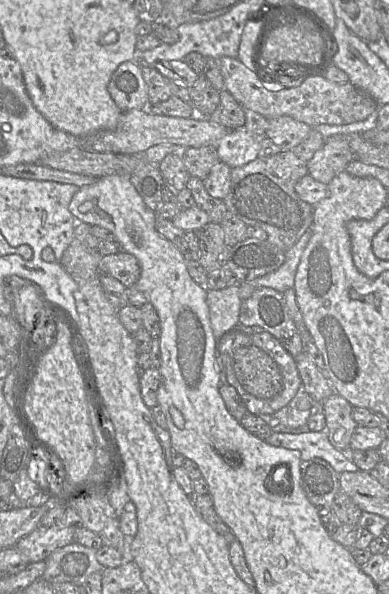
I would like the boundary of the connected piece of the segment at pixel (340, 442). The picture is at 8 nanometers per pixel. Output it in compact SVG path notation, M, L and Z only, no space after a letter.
M334 393L322 402L326 431L331 444L349 454L352 435L358 426L352 417L353 406L341 395Z

